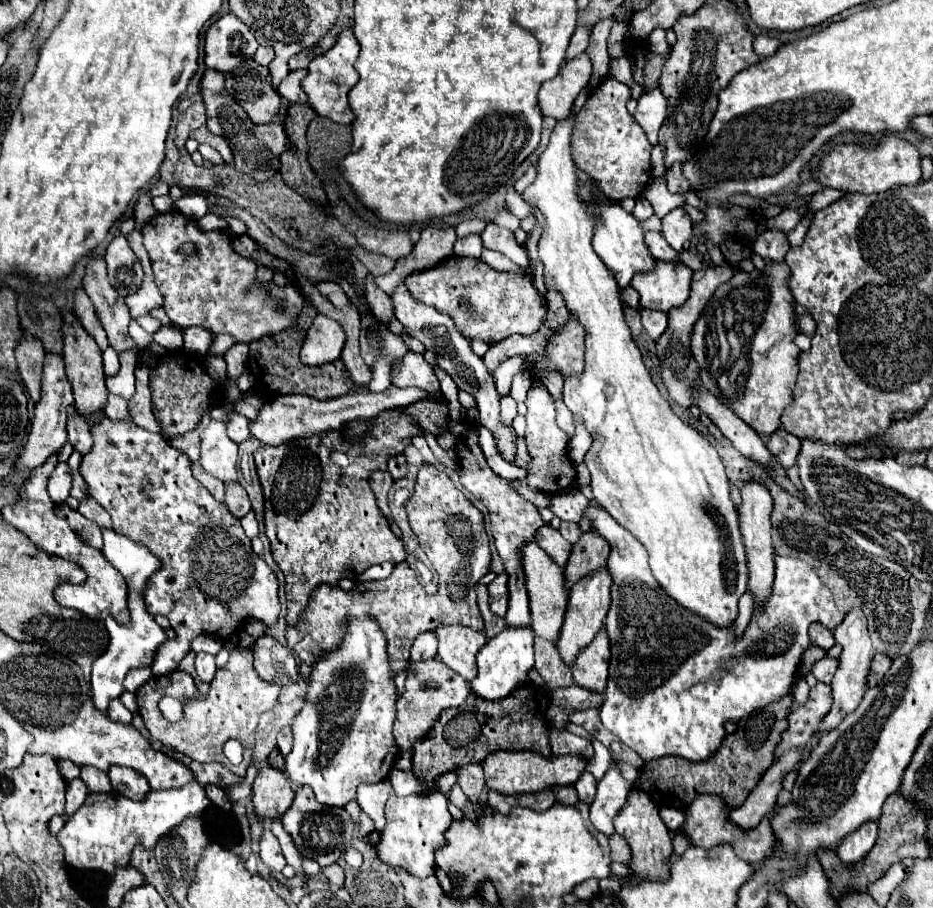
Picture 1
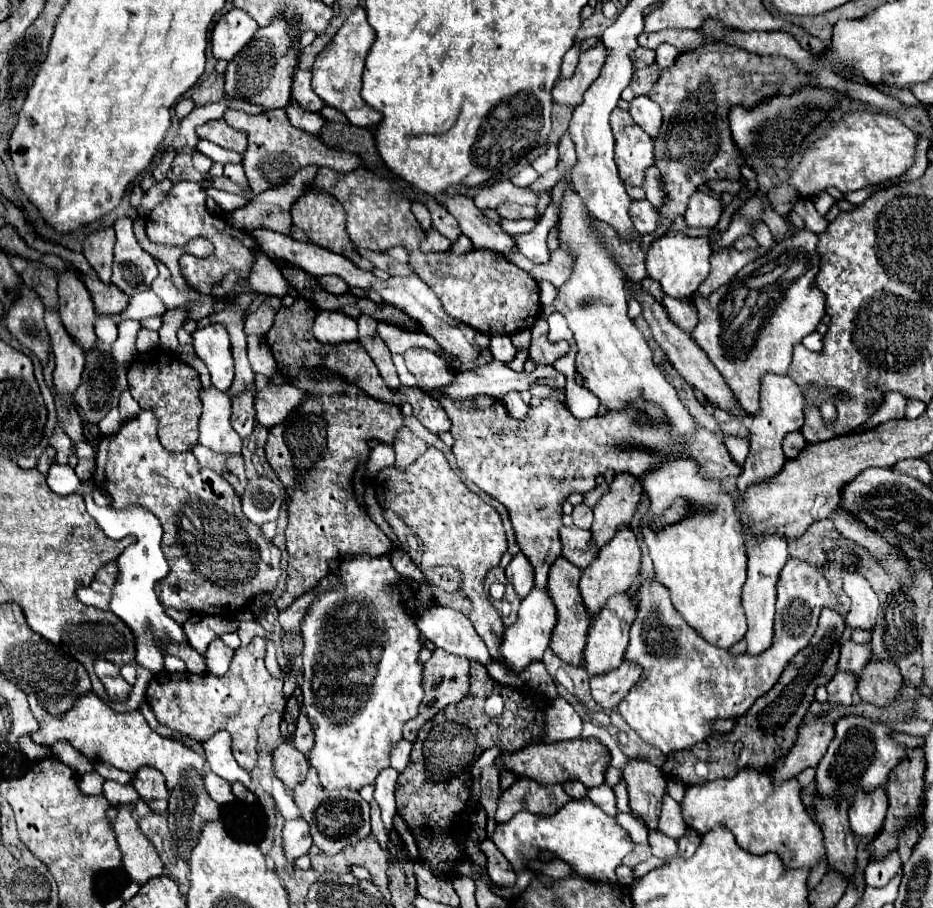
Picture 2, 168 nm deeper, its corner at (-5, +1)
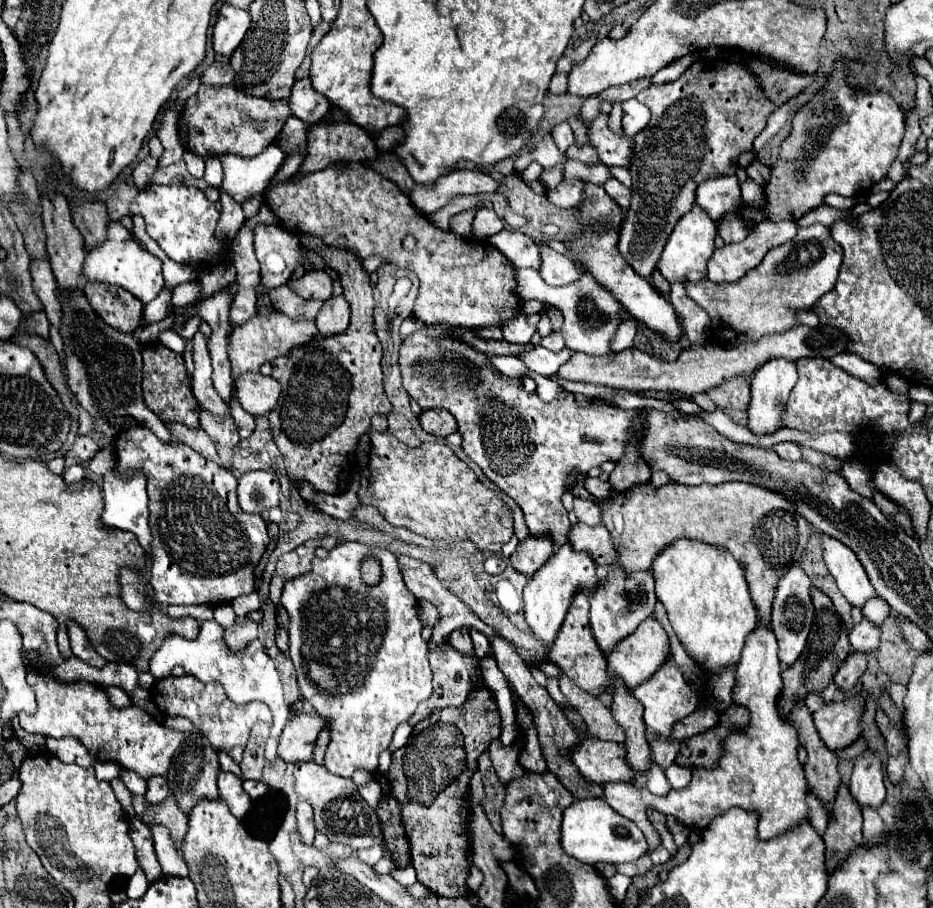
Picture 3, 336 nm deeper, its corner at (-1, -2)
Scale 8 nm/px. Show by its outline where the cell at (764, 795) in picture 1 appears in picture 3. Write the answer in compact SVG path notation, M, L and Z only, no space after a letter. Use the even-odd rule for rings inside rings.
M860 698L830 702L814 712L814 728L830 752L850 746L860 736L858 718L862 714Z

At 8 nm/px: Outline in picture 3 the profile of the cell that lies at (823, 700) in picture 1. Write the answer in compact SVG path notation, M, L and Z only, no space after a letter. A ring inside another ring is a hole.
M850 652L848 660L840 666L840 670L836 672L834 676L834 684L842 690L852 690L854 684L858 682L858 678L864 674L866 670L866 654L860 654L860 652Z

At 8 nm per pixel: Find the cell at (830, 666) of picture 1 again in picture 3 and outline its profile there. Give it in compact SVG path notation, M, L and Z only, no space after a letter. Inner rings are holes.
M862 618L862 622L858 626L854 626L850 632L852 650L862 652L862 654L870 654L870 652L876 652L878 644L880 644L880 630Z

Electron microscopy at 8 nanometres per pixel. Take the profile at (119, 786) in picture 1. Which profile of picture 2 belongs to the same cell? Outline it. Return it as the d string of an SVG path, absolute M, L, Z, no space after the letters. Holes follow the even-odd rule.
M152 767L138 769L132 785L140 793L140 799L146 801L152 811L156 811L156 813L166 811L170 793L164 785L164 775L158 769L152 769Z

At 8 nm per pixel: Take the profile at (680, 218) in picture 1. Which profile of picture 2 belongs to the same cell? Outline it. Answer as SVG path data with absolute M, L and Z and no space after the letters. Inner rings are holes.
M696 191L690 197L684 219L688 227L714 227L720 215L722 215L722 201L716 197L710 197L704 191Z

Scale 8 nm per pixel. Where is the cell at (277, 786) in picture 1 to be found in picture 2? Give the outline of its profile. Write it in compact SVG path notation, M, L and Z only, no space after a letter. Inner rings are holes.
M284 739L274 749L274 771L284 781L288 789L296 787L296 783L302 783L308 773L308 759L302 751L298 751L290 739Z

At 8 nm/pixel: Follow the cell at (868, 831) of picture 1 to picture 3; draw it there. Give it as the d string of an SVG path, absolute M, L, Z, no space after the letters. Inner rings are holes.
M858 756L852 778L850 778L850 794L860 808L872 806L878 808L886 798L884 774L880 770L878 756Z

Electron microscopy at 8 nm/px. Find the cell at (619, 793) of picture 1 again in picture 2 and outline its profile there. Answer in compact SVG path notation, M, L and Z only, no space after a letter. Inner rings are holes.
M618 815L616 819L618 819L620 825L624 825L624 829L628 829L634 843L648 845L648 831L646 831L646 827L642 823L638 823L632 815Z

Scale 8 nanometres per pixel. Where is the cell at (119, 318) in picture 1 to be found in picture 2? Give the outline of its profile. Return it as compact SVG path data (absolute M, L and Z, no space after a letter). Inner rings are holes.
M106 227L100 229L96 233L90 233L84 239L84 257L88 259L88 263L94 267L94 271L98 273L98 277L104 283L110 283L110 275L112 275L112 249L114 249L114 229Z

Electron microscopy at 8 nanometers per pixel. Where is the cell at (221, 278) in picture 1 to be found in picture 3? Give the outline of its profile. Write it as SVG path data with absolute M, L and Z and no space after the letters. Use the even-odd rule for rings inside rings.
M150 184L130 206L132 214L142 214L146 220L146 232L158 246L166 252L166 256L180 264L190 266L216 266L218 258L222 262L222 252L228 252L228 246L216 238L216 224L218 224L218 210L206 198L204 190L186 184L174 186L158 186Z

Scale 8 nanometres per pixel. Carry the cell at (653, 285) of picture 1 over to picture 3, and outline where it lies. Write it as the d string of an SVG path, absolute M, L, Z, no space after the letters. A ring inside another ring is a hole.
M692 208L692 212L684 214L678 222L676 228L672 230L664 252L656 264L656 270L670 282L700 282L706 278L706 262L714 252L714 236L716 236L716 226L712 220L708 220L708 216L704 216L704 212L700 212L698 208Z

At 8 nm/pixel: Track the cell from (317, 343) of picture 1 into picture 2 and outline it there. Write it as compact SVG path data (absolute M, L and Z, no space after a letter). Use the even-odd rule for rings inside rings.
M320 311L314 321L314 337L320 343L340 345L358 339L356 319L342 311Z

